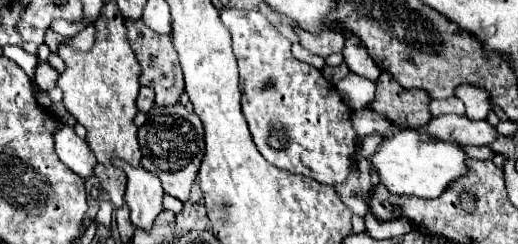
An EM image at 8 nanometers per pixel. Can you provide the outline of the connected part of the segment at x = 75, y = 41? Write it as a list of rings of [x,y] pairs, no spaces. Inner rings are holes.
[[[93,22],[73,38],[67,38],[65,41],[63,40],[63,42],[78,51],[86,52],[94,44],[95,33],[96,29]]]

